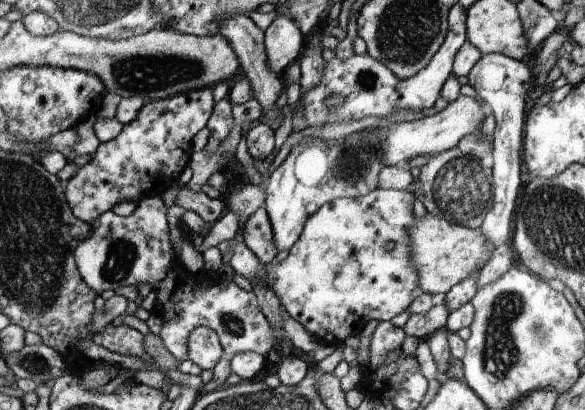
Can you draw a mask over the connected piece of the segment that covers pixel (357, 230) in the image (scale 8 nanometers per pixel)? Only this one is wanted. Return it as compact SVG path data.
M378 188L365 196L338 198L321 206L305 222L304 232L291 246L287 258L269 269L265 270L265 263L261 264L244 242L235 244L229 264L235 273L251 284L255 276L265 273L267 286L279 295L285 310L318 341L334 348L343 343L349 334L359 333L359 328L373 316L381 322L390 321L397 314L407 311L409 304L423 294L420 271L413 262L413 246L409 246L409 234L413 234L413 226L407 228L407 222L413 222L413 192Z

